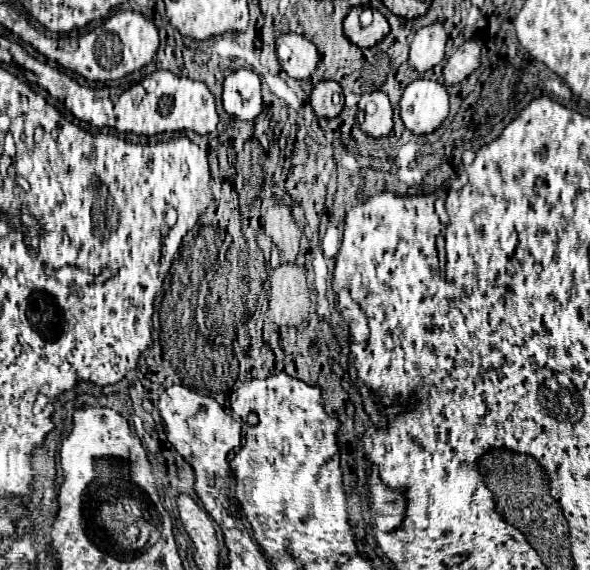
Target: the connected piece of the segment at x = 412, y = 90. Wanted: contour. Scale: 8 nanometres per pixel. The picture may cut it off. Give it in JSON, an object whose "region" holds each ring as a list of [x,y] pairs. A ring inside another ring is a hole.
{"region":[[[417,79],[405,87],[399,109],[403,123],[411,133],[433,133],[449,113],[449,95],[441,83]]]}

